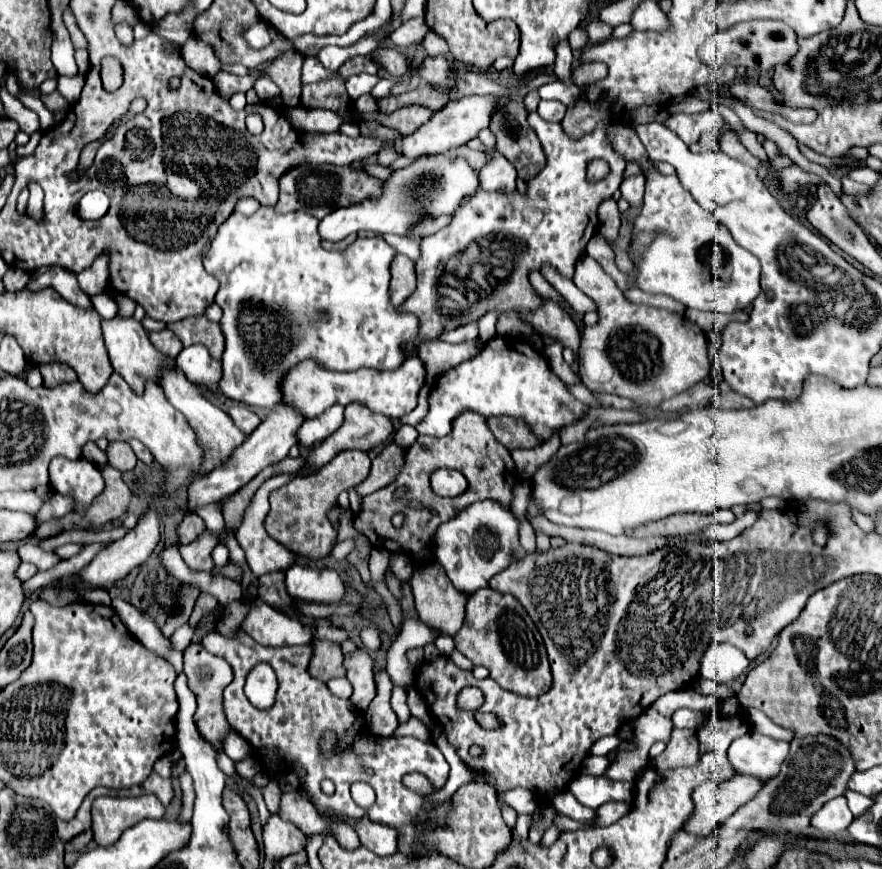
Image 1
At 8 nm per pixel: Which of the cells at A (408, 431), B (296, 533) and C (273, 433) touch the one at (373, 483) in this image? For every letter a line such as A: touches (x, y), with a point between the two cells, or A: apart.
A: touches (397, 444)
B: touches (367, 474)
C: apart

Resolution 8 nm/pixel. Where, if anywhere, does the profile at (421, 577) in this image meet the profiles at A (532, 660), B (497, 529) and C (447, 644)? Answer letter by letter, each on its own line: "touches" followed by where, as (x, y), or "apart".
A: touches (464, 616)
B: touches (449, 578)
C: touches (446, 635)

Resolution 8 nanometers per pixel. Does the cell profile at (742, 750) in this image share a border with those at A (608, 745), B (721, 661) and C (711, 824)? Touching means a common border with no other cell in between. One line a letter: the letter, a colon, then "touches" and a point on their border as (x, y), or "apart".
A: apart
B: apart
C: touches (752, 774)

